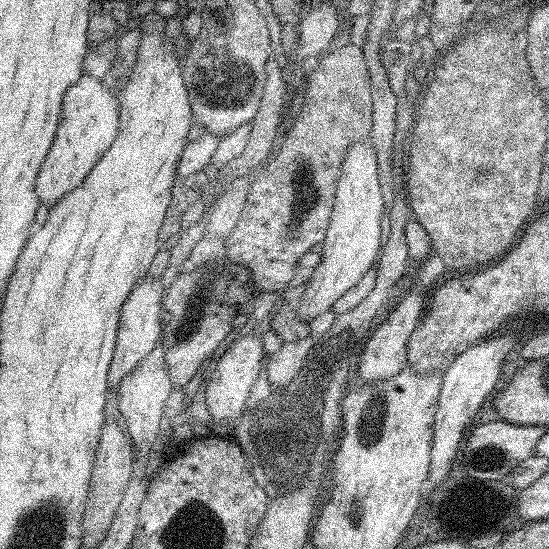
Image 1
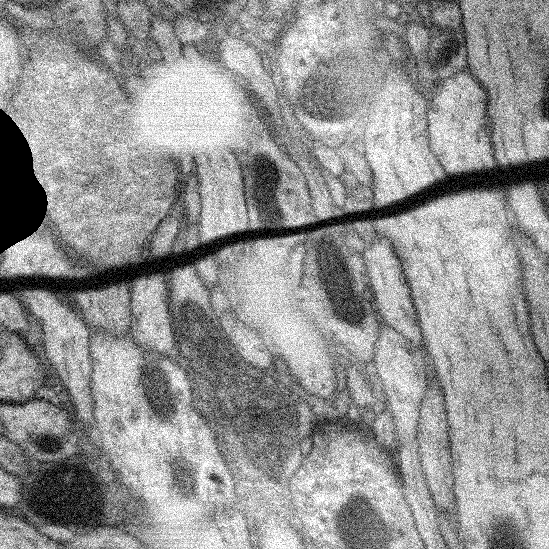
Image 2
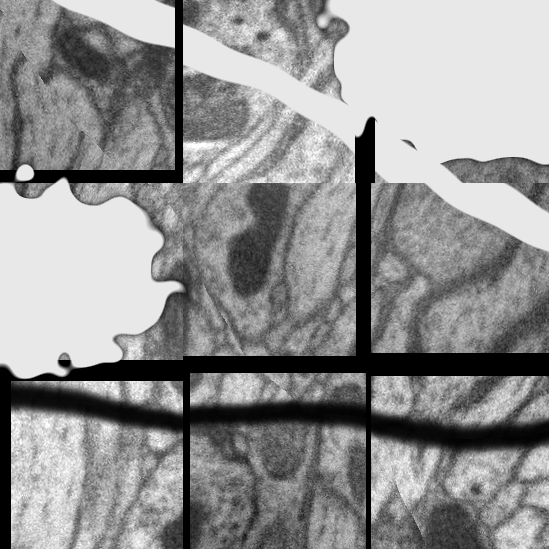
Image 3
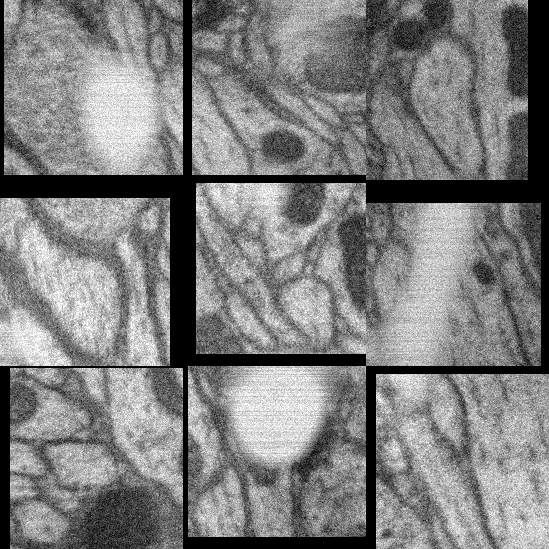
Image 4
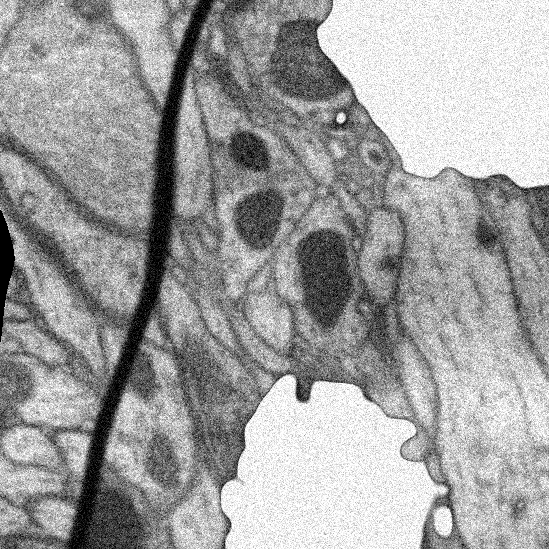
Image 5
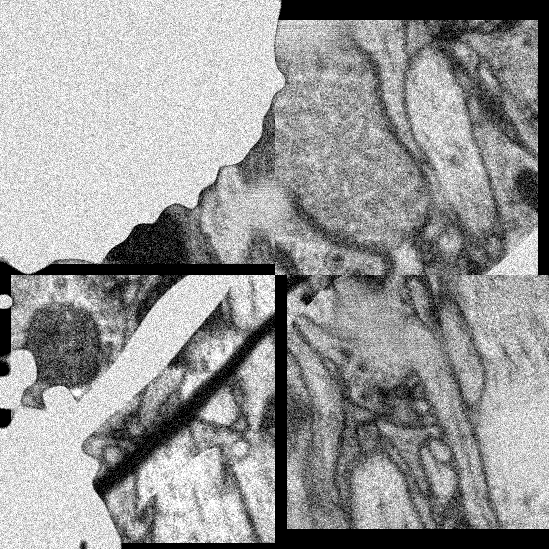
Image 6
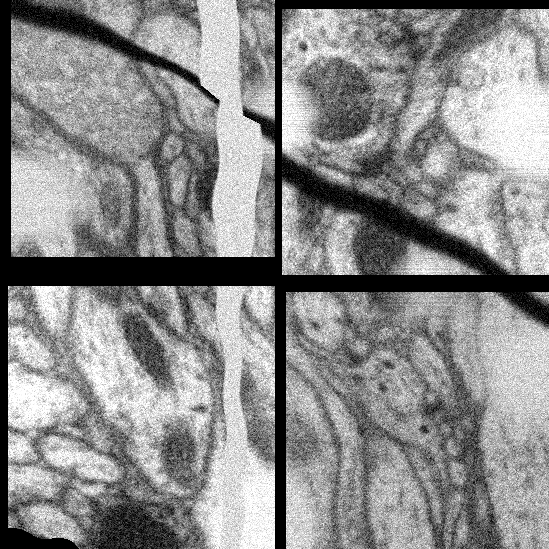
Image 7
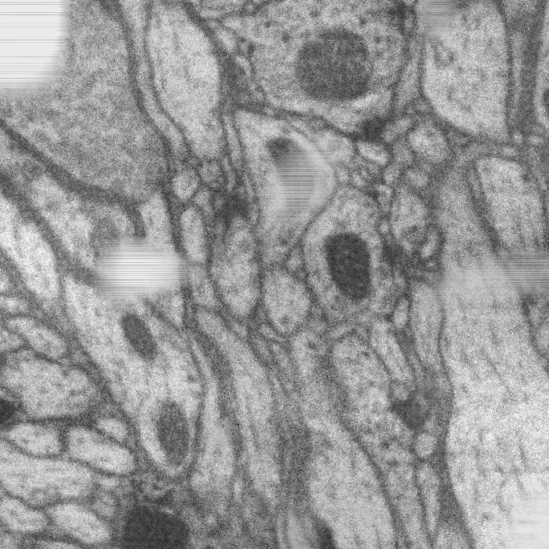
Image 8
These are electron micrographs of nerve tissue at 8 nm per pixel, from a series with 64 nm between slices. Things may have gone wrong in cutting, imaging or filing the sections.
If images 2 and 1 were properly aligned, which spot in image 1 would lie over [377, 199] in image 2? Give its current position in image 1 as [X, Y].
[161, 192]

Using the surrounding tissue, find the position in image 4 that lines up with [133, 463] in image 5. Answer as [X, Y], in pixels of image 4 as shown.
[164, 460]

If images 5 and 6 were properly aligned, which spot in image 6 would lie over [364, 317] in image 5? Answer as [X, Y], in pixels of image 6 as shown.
[411, 299]

